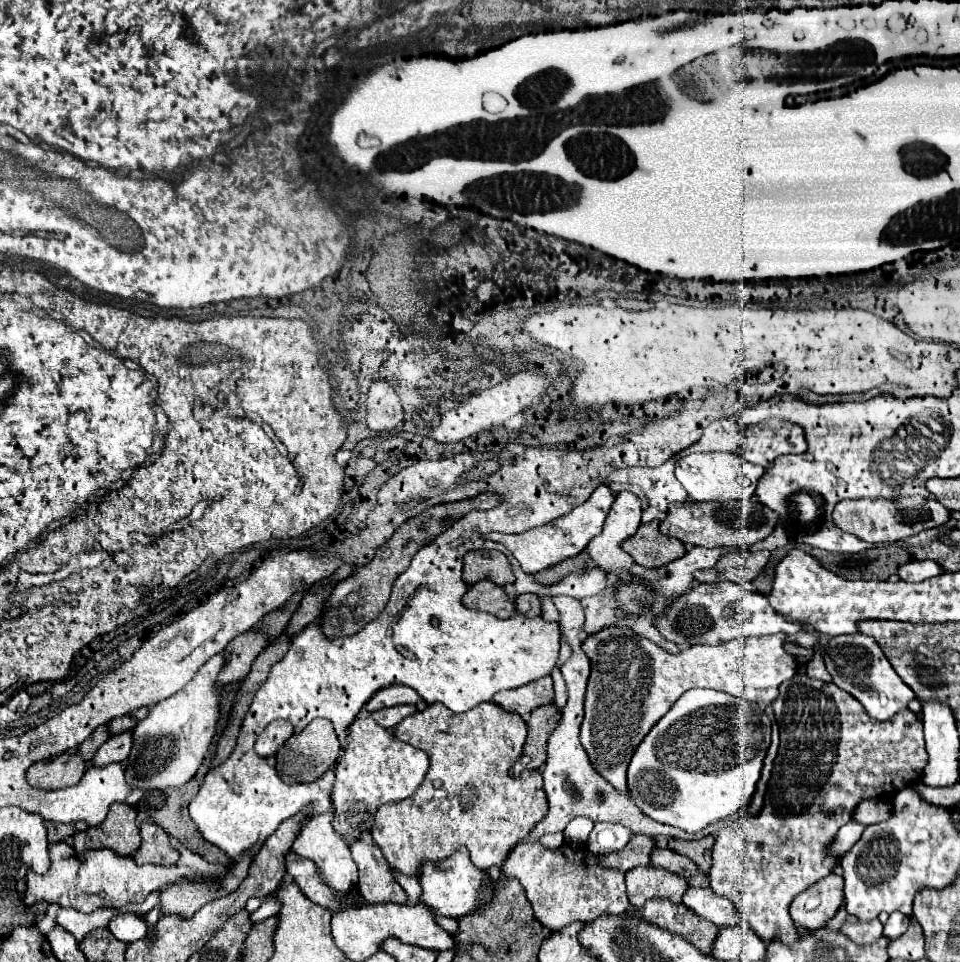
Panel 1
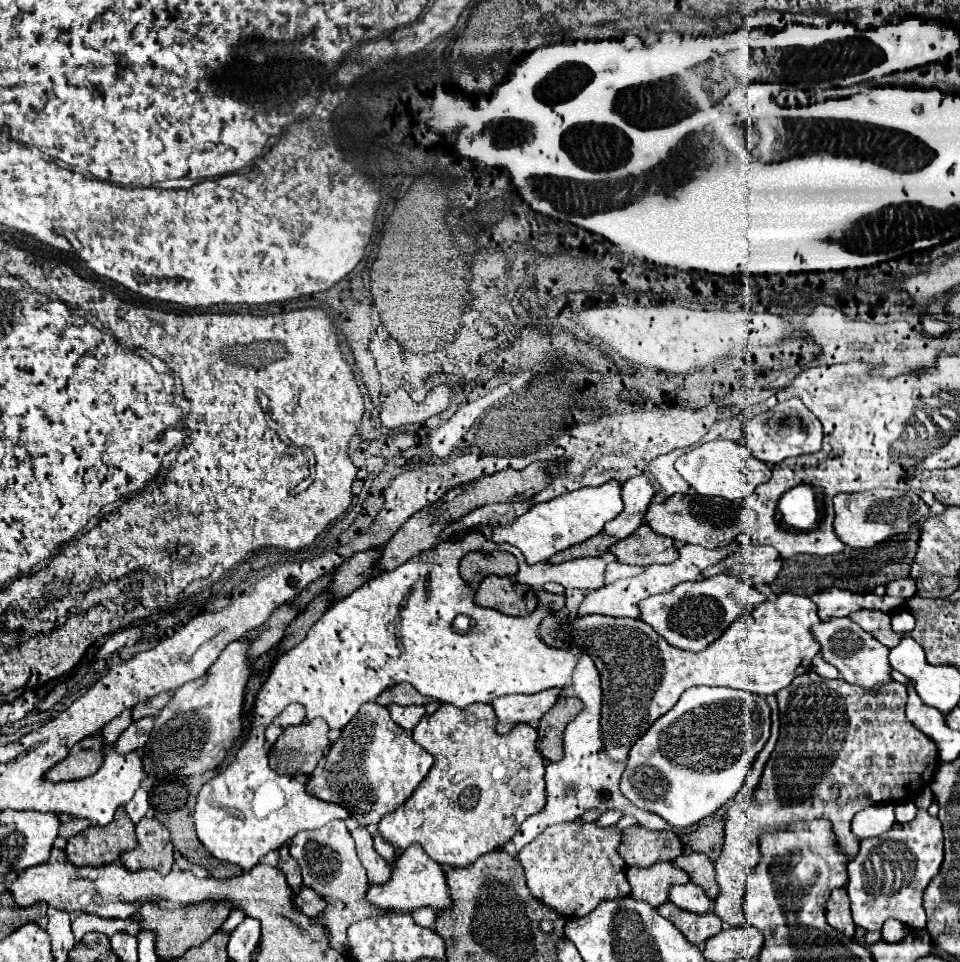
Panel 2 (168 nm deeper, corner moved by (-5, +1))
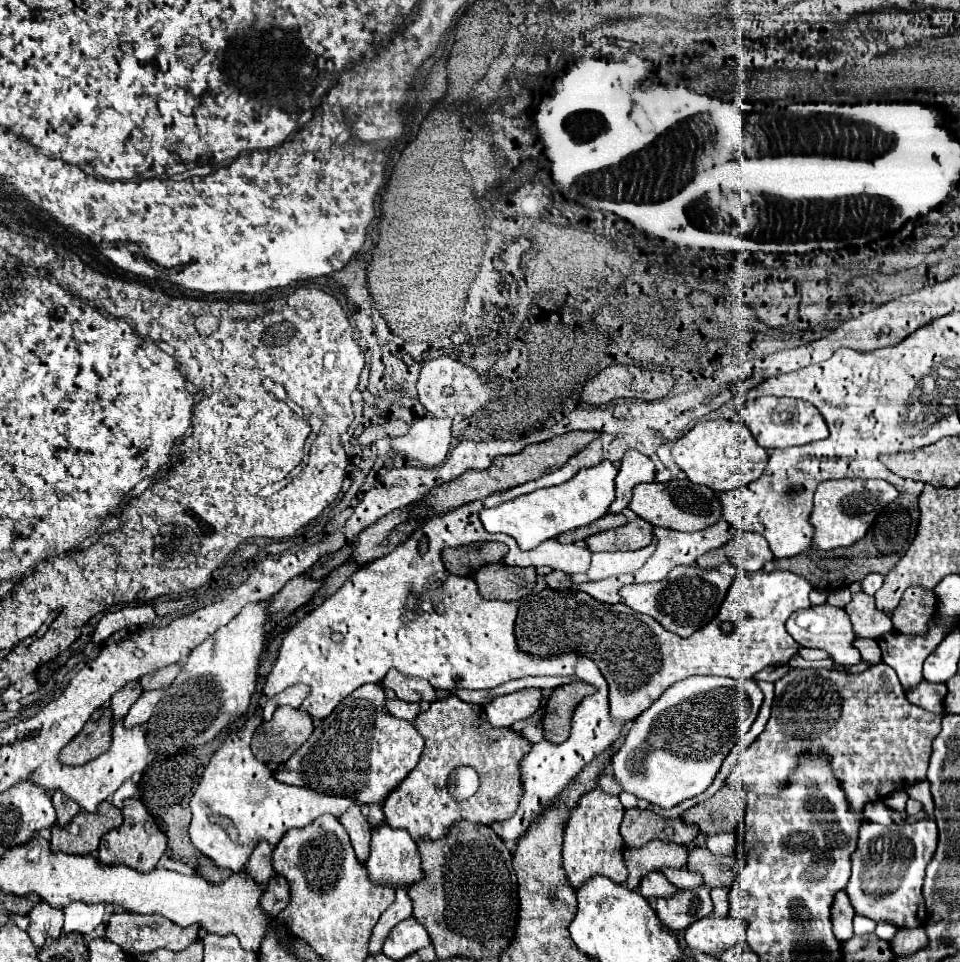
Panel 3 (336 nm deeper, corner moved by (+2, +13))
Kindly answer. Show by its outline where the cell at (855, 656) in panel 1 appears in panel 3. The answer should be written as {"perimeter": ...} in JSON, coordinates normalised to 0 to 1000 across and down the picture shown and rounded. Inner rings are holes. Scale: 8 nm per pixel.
{"perimeter":[[[859,626],[859,628],[853,628],[853,630],[830,634],[820,644],[820,657],[839,674],[855,674],[855,676],[859,676],[872,690],[889,692],[889,690],[897,688],[897,680],[889,672],[889,667],[893,665],[893,659],[889,659],[889,649],[884,647],[882,636],[878,632],[874,632],[874,630],[864,630]]]}

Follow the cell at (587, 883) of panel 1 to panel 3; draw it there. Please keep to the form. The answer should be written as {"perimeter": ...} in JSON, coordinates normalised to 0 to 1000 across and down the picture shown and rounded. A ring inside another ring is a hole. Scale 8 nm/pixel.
{"perimeter":[[[616,821],[605,827],[601,840],[591,844],[591,854],[586,859],[586,904],[593,921],[603,925],[611,913],[630,911],[643,919],[653,915],[653,902],[649,898],[649,871],[645,867],[645,857],[651,840],[643,827],[634,827],[626,821]]]}

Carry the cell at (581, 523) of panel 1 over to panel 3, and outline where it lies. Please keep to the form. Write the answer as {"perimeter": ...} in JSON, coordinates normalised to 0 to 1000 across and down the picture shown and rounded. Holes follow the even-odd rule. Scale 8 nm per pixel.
{"perimeter":[[[630,478],[624,484],[603,489],[603,493],[591,499],[589,503],[557,509],[549,516],[541,516],[516,528],[505,528],[501,530],[499,538],[507,553],[530,555],[539,561],[539,568],[543,572],[555,572],[557,568],[561,568],[572,559],[611,547],[622,538],[630,536],[636,522],[641,520],[641,495],[643,486],[634,478]]]}

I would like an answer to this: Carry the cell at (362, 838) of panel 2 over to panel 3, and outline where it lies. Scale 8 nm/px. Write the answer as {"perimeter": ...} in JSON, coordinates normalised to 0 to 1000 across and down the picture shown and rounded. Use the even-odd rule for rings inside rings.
{"perimeter":[[[368,836],[353,852],[366,871],[372,894],[382,896],[384,879],[386,879],[386,861],[382,857],[382,850],[376,846],[374,836]]]}

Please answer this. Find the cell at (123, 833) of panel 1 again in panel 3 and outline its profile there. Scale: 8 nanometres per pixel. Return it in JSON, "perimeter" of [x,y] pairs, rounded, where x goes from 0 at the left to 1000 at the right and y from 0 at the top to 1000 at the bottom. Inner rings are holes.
{"perimeter":[[[105,834],[101,846],[82,844],[70,859],[53,861],[53,884],[70,888],[99,888],[105,871],[126,859],[128,846],[114,834]]]}

